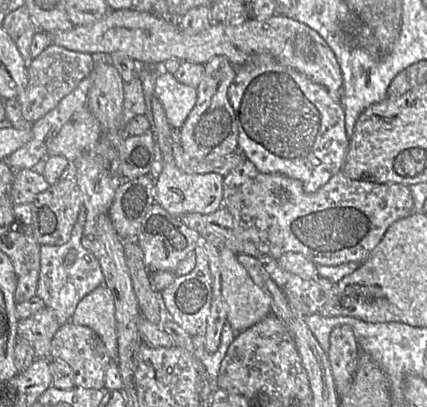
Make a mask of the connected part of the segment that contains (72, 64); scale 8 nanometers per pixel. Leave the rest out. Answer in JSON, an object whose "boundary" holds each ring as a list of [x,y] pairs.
{"boundary":[[[54,43],[33,58],[27,66],[27,85],[17,97],[25,121],[31,124],[54,109],[81,80],[92,73],[96,58],[90,53],[68,50]]]}

